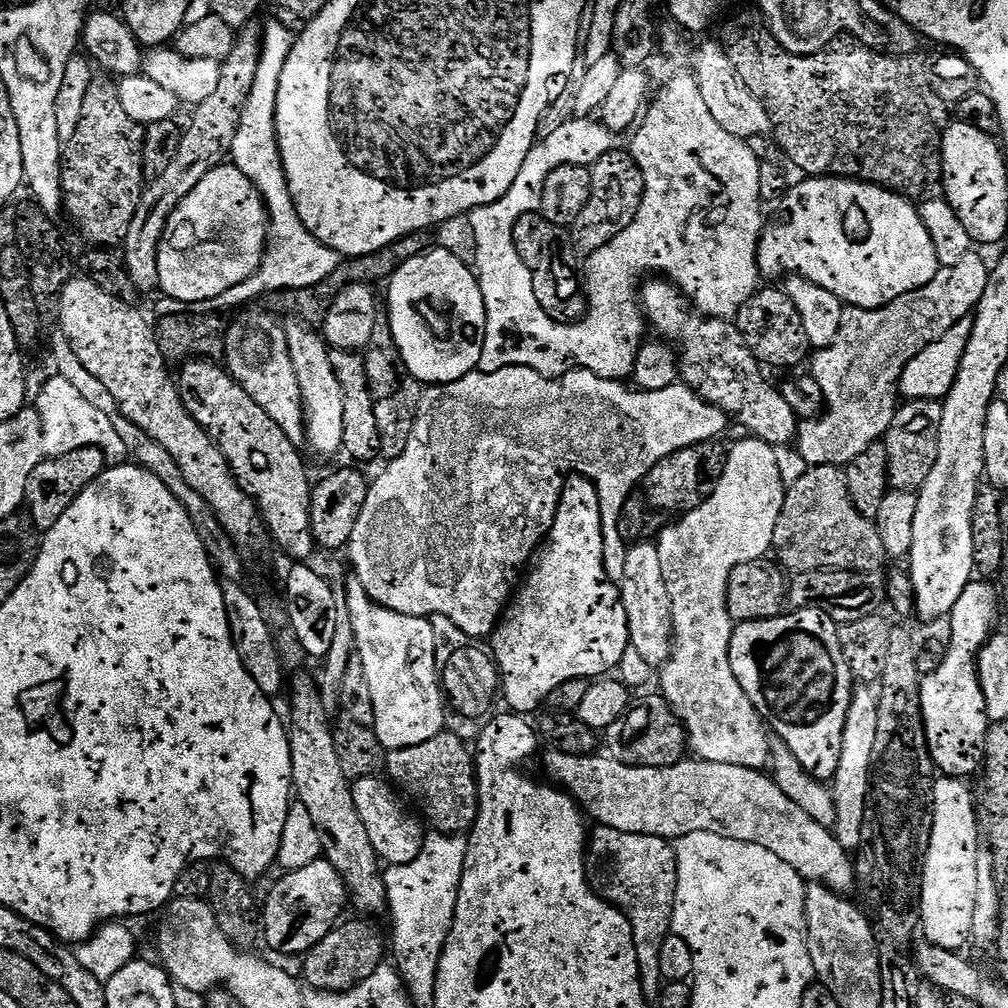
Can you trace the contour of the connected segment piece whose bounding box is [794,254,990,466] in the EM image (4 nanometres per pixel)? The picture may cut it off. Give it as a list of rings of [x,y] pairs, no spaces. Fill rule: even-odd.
[[[970,254],[962,258],[958,266],[941,268],[926,286],[910,294],[902,294],[902,298],[881,308],[845,307],[838,338],[834,338],[830,346],[819,349],[810,360],[810,365],[812,364],[810,374],[822,390],[825,409],[819,418],[805,420],[799,425],[794,448],[800,451],[801,458],[806,462],[805,465],[847,466],[870,445],[883,441],[893,418],[896,417],[898,385],[908,363],[922,350],[926,350],[930,342],[942,338],[946,330],[953,328],[960,320],[969,319],[976,311],[976,306],[986,290],[990,271],[989,261],[986,262],[976,255]]]

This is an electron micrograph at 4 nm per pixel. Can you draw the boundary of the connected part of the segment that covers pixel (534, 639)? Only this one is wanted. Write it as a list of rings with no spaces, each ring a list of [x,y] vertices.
[[[573,474],[565,479],[564,489],[560,491],[560,501],[554,518],[554,526],[550,529],[540,547],[536,549],[534,559],[530,564],[530,571],[523,577],[523,580],[508,607],[504,609],[504,615],[500,617],[500,623],[496,625],[496,630],[490,637],[490,643],[492,643],[490,655],[495,660],[500,673],[503,699],[504,696],[508,699],[508,704],[512,707],[509,709],[516,714],[529,714],[528,712],[534,711],[539,704],[543,705],[547,701],[548,695],[554,690],[554,686],[562,686],[562,682],[570,682],[571,680],[591,681],[593,678],[600,678],[611,673],[608,671],[611,668],[618,667],[623,662],[624,655],[629,655],[630,652],[628,619],[626,618],[624,603],[620,601],[620,589],[617,581],[612,580],[606,574],[606,566],[604,565],[604,527],[602,526],[602,510],[600,509],[598,490],[592,485],[592,481],[586,479],[585,476]]]

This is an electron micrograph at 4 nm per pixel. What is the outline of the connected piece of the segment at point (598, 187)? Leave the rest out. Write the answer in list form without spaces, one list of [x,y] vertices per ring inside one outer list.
[[[617,150],[602,154],[602,158],[598,158],[598,162],[590,168],[590,202],[586,202],[582,214],[578,214],[570,226],[570,240],[575,251],[587,254],[618,238],[618,234],[634,222],[643,197],[644,175],[631,151]]]

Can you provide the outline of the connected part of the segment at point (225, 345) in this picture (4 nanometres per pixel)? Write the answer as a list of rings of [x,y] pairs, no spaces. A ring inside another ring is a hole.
[[[264,312],[239,313],[236,321],[227,325],[222,339],[222,354],[224,350],[223,367],[229,376],[235,380],[278,426],[294,442],[300,446],[305,443],[305,411],[302,391],[299,390],[298,377],[291,364],[290,350],[287,348],[286,334],[281,322]]]

